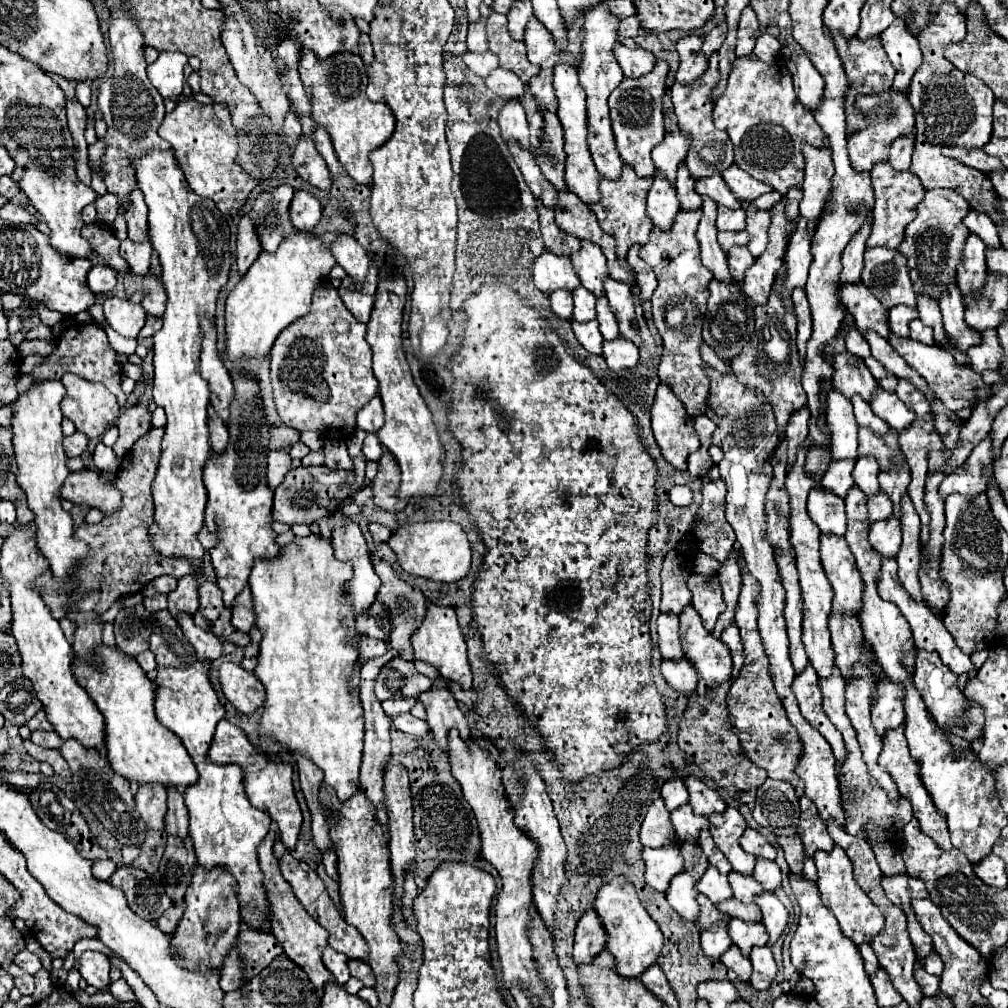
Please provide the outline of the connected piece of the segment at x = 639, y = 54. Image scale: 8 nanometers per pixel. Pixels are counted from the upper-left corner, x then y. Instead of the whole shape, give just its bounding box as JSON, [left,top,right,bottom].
[613,42,655,78]

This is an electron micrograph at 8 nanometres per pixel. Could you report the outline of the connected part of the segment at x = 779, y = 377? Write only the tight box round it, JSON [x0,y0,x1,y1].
[731,288,807,442]

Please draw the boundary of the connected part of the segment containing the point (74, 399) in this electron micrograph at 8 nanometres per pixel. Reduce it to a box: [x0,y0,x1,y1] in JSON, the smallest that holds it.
[61,372,121,438]

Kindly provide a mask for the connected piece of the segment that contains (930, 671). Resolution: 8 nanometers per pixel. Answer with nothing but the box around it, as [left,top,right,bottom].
[913,650,985,740]

